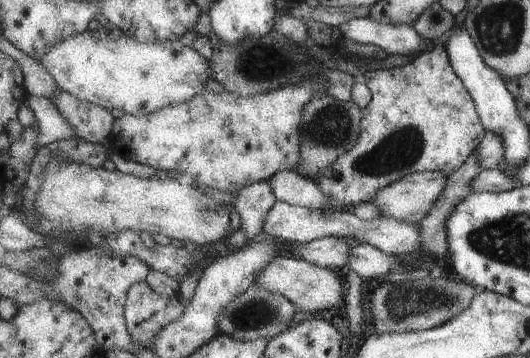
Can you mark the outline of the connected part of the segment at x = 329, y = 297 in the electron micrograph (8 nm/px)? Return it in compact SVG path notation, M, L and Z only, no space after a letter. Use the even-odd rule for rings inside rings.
M279 255L258 277L255 283L263 285L274 293L289 297L302 312L323 312L332 308L343 308L345 284L340 272L309 264L309 261L289 256Z

